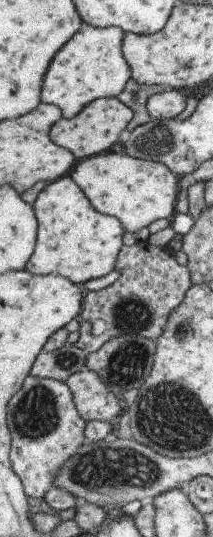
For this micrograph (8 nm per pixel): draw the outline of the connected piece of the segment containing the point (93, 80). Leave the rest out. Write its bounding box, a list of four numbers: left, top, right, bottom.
[41,23,131,119]

